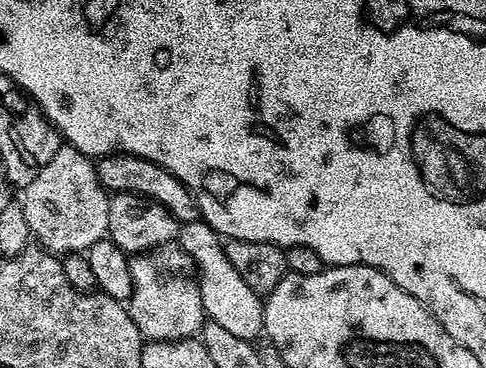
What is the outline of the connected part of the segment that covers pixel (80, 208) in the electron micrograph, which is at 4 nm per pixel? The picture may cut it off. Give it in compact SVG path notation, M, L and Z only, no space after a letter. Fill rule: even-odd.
M64 145L40 173L23 188L22 212L35 242L51 254L87 252L96 241L107 238L109 196L98 180L97 166L75 147Z

